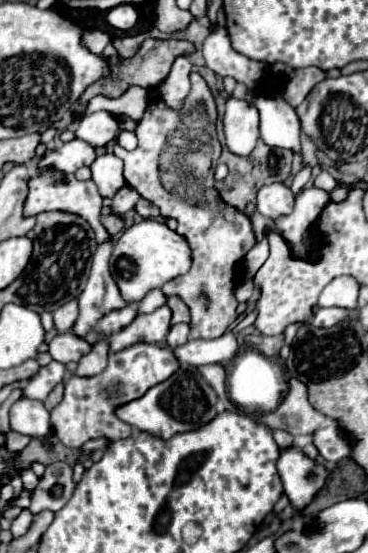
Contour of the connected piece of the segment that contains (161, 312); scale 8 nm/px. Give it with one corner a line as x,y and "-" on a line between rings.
166,304
156,308
152,314
138,314
126,328
122,328
120,332
116,332
108,338
110,352
118,352
136,342
160,344
168,334
170,314
172,312

